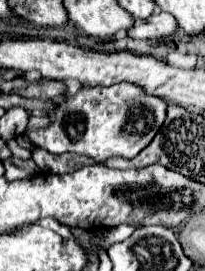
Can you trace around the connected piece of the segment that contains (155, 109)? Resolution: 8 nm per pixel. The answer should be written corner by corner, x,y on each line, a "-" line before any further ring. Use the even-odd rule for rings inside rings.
116,83
110,87
82,87
74,95
64,95
62,101
56,103
56,109
48,115
50,125
40,129
30,129
26,135
30,137
34,147
46,149
48,153
60,155
60,153
80,153
88,155
94,161
106,161
108,157
136,157
158,133
166,118
167,104
158,101
144,93
142,87
134,83
-
136,107
150,109
148,115
152,115
152,123
124,129
126,121
132,117

